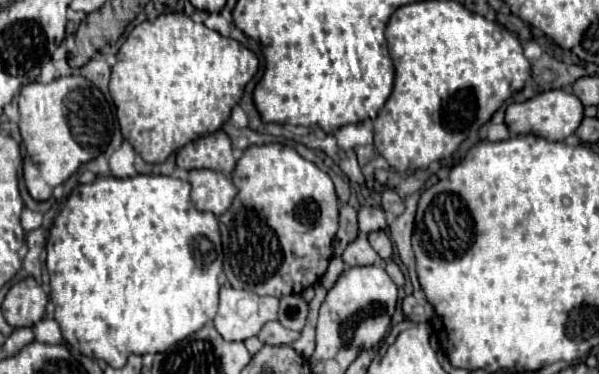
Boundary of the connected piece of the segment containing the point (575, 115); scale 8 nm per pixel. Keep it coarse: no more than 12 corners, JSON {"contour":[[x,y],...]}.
{"contour":[[551,89],[511,103],[517,135],[563,141],[583,121],[577,95]]}

